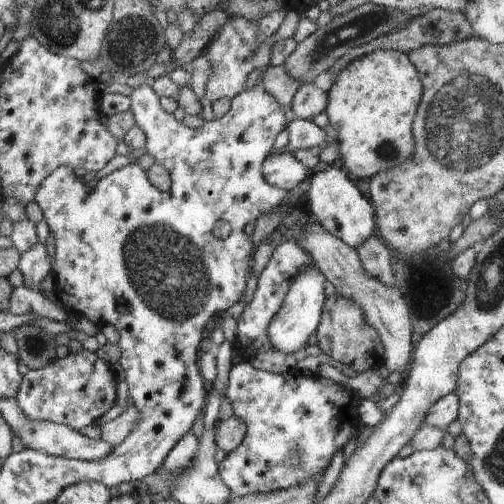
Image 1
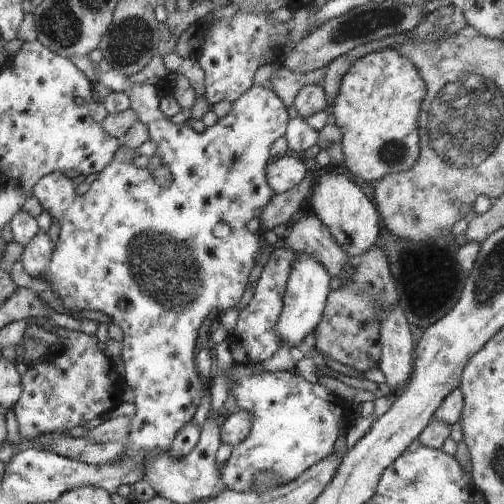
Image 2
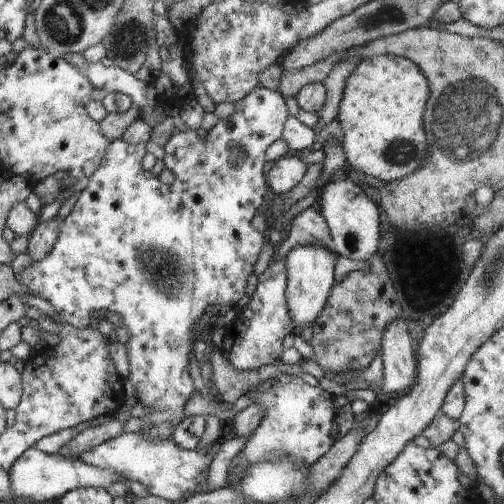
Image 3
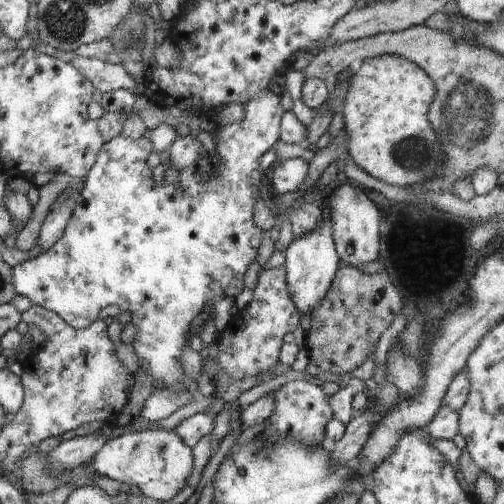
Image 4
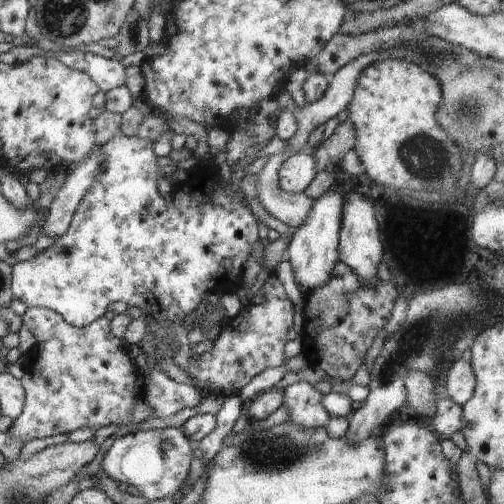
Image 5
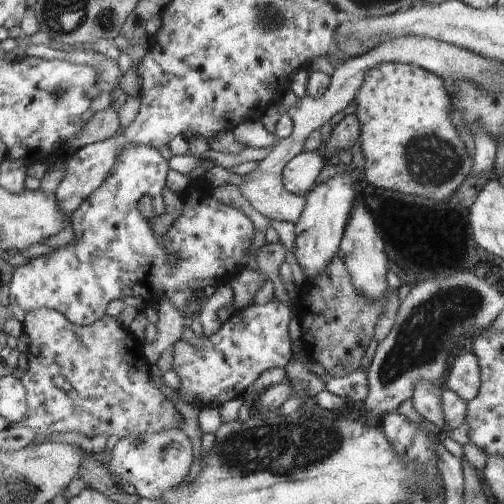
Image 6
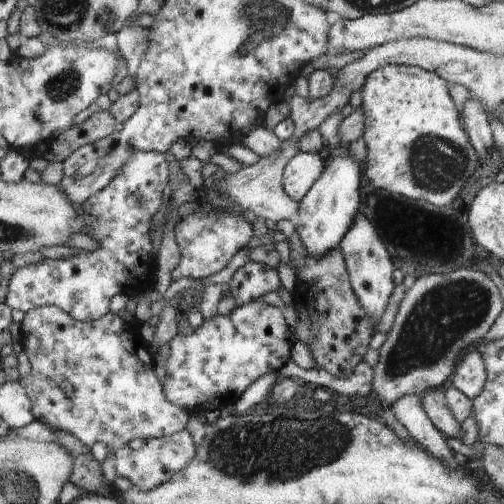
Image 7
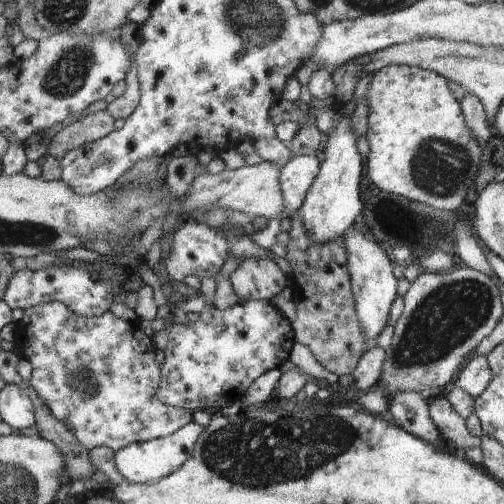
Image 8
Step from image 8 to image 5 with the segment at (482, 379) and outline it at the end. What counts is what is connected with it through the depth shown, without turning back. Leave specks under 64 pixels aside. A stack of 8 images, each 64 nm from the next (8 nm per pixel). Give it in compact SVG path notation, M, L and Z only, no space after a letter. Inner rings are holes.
M455 358L443 372L443 392L449 394L459 406L463 406L475 390L475 376L473 376L473 366L471 360Z

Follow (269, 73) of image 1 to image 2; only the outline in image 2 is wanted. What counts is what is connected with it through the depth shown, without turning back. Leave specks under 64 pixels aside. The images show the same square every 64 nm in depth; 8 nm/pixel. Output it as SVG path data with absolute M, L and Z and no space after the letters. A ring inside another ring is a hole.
M327 66L313 68L313 70L307 70L307 72L287 72L285 68L279 68L271 76L271 90L281 98L283 106L289 108L295 102L297 92L305 86L319 84L323 80L325 72L327 72Z

